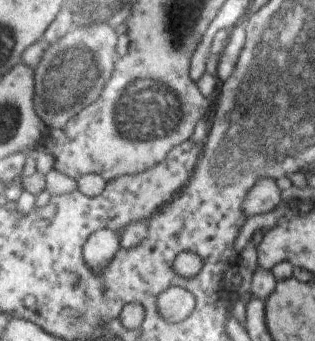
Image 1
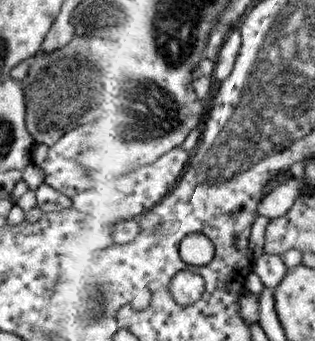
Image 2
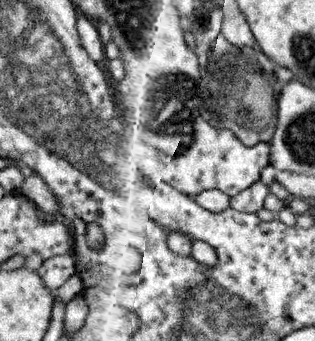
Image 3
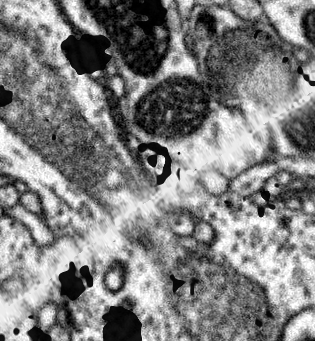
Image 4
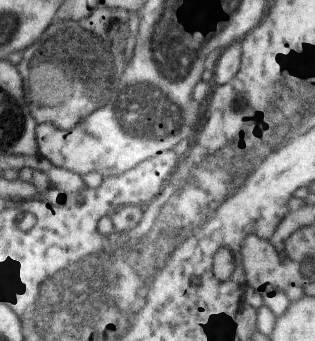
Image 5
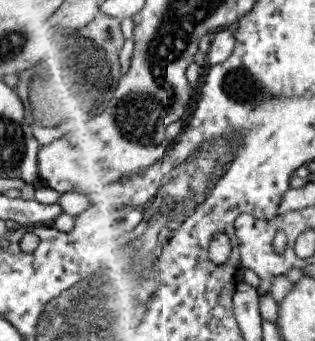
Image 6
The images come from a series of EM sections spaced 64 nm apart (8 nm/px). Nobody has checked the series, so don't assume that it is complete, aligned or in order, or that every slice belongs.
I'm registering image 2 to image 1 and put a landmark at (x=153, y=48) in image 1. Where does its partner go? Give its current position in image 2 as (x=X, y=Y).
(x=147, y=49)

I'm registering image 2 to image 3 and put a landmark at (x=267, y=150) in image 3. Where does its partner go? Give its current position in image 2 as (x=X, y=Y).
(x=32, y=149)

